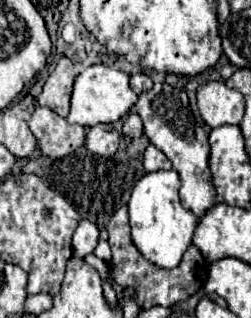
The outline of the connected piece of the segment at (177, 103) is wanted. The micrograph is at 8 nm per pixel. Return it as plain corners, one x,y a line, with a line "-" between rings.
165,82
153,84
151,90
139,94
137,104
133,110
141,116
145,134
149,136
151,144
157,146
173,164
173,170
179,172
181,178
181,204
191,210
197,218
205,216
209,208
215,204
215,190
211,186
211,172
207,164
209,144
205,132
195,132
195,118
189,108
189,100
185,90
169,86

